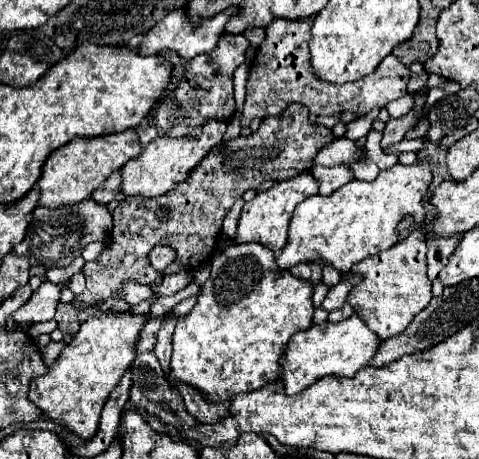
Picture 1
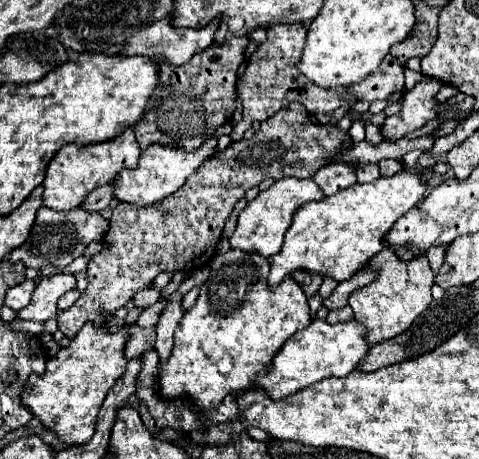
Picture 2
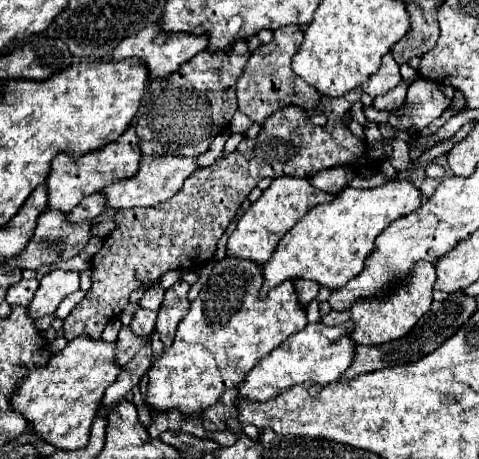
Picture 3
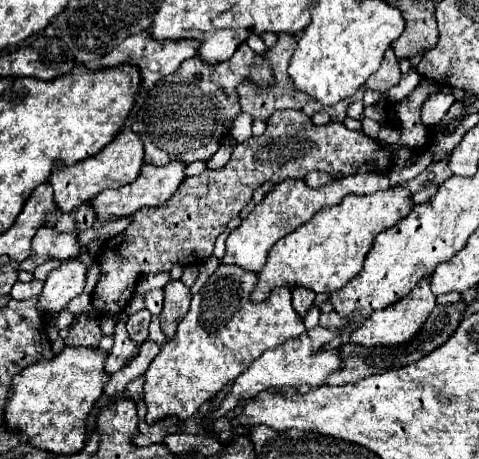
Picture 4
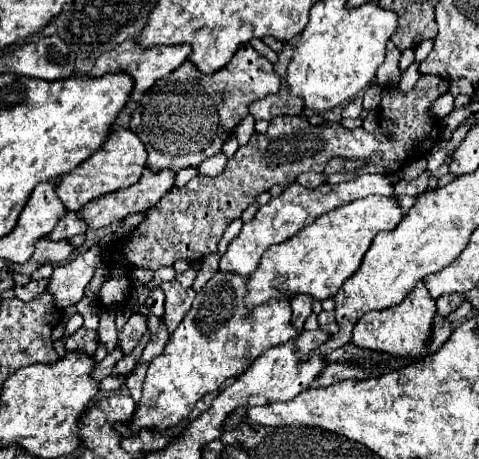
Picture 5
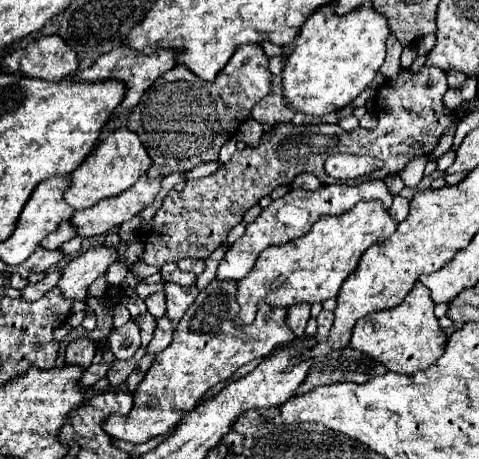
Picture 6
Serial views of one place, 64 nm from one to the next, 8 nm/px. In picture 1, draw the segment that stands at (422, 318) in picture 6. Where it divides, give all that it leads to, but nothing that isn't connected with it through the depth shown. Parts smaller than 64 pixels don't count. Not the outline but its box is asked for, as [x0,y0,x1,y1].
[342,230,432,340]

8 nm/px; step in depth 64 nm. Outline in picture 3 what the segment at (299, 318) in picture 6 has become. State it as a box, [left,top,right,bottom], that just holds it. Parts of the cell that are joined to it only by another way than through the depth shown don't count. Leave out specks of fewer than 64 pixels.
[294,280,318,308]

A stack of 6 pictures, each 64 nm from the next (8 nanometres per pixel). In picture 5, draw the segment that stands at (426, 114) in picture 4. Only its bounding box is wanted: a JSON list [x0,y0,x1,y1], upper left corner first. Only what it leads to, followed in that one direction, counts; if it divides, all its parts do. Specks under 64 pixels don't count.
[432,92,454,118]

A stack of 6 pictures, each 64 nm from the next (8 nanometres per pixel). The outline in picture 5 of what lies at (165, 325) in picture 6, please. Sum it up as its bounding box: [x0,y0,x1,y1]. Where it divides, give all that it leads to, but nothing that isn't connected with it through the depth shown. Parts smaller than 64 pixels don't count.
[140,322,170,362]

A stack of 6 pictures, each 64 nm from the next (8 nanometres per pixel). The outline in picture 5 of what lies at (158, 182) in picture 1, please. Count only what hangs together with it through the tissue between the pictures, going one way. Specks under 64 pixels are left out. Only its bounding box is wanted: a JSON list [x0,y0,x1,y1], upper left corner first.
[78,168,176,230]

